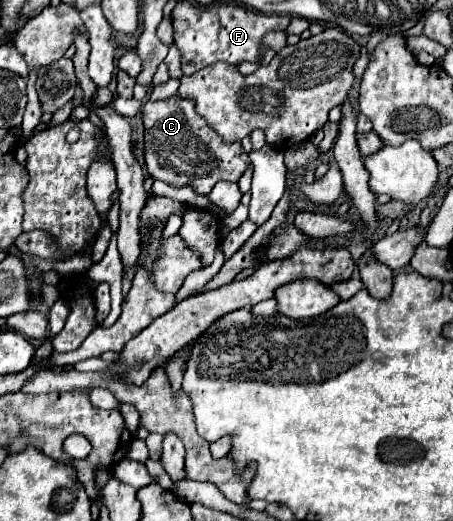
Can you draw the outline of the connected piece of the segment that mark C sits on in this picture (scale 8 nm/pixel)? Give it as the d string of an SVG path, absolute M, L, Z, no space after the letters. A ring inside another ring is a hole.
M172 95L162 101L148 99L142 107L142 119L146 129L144 159L148 175L172 187L190 185L198 195L208 195L218 181L236 181L250 161L240 141L224 141L206 123L206 119L196 113L194 101L180 95Z

